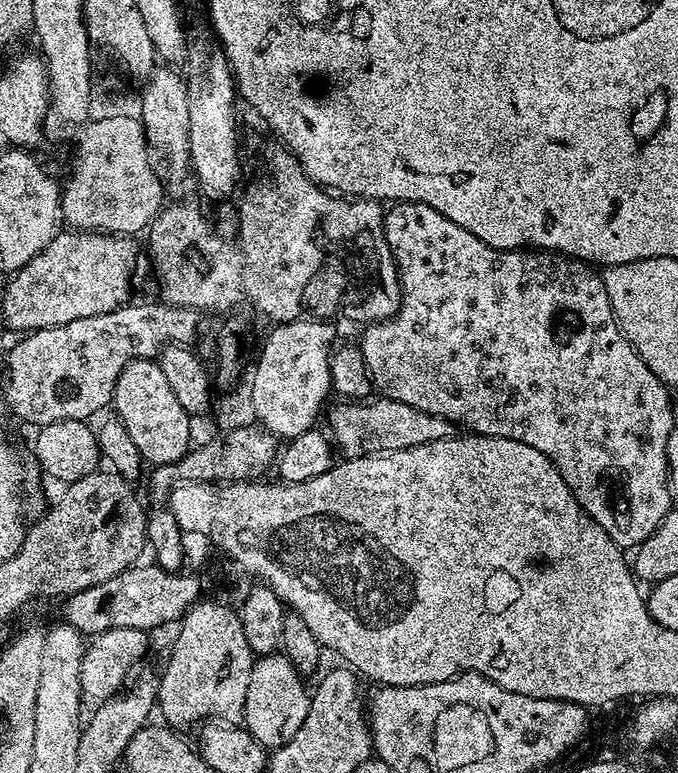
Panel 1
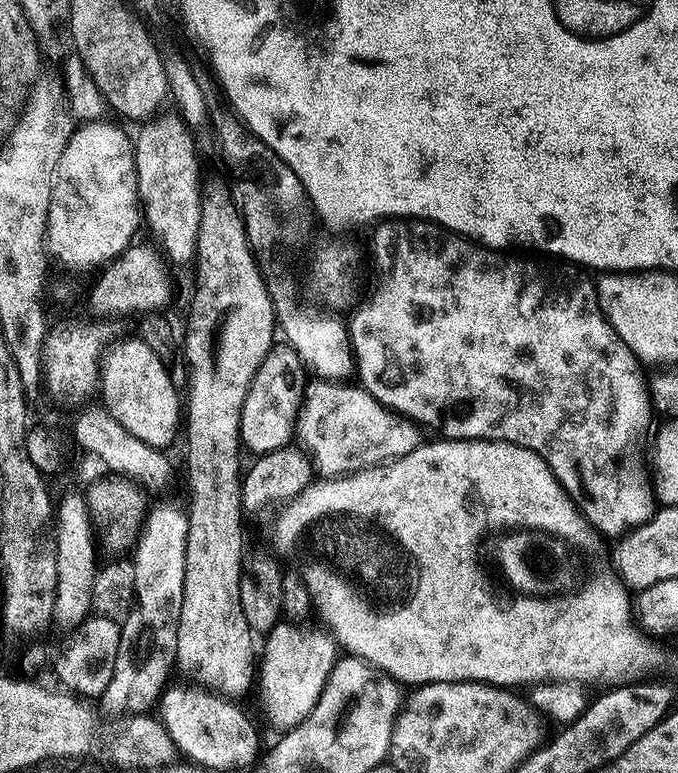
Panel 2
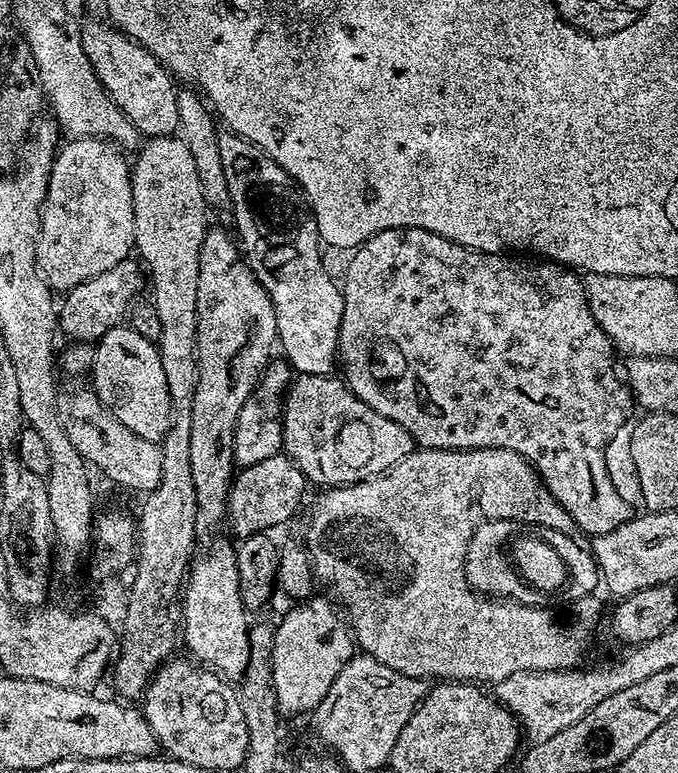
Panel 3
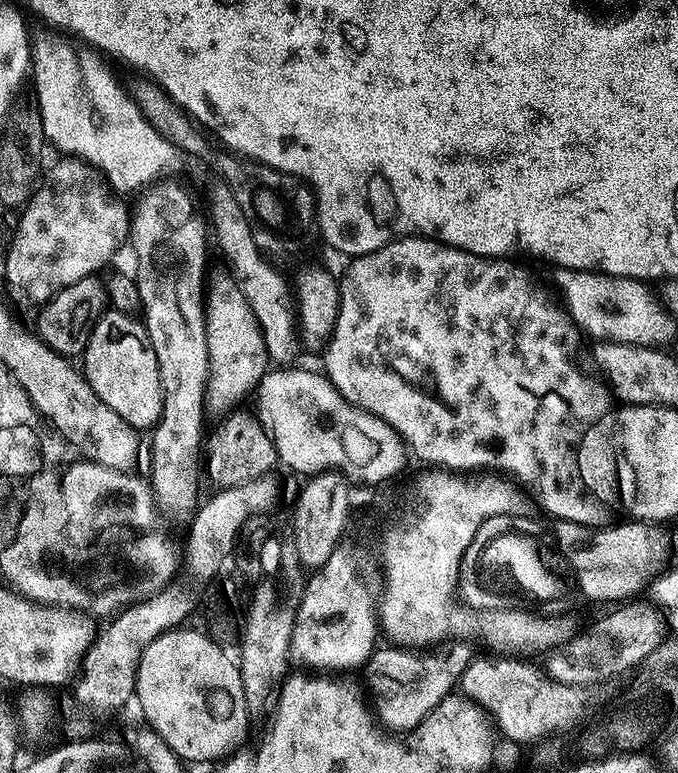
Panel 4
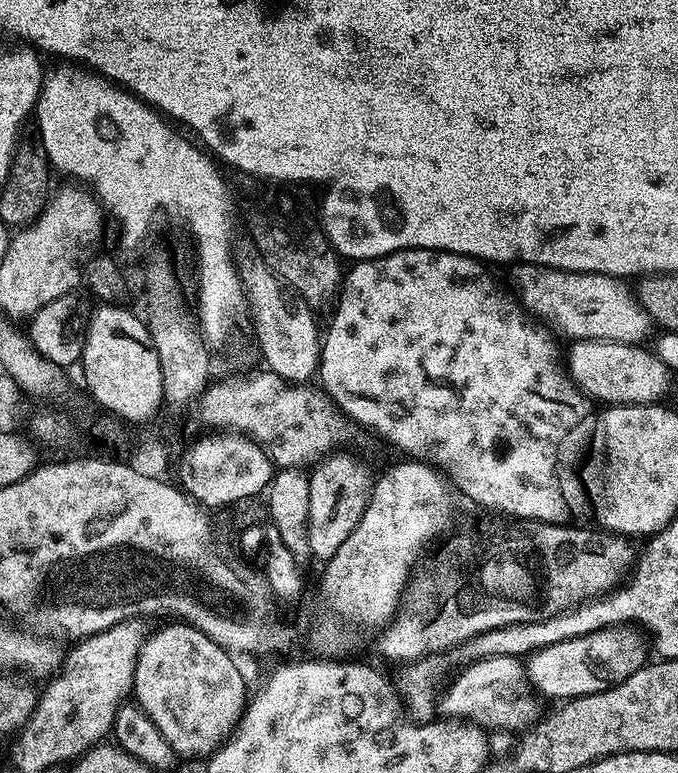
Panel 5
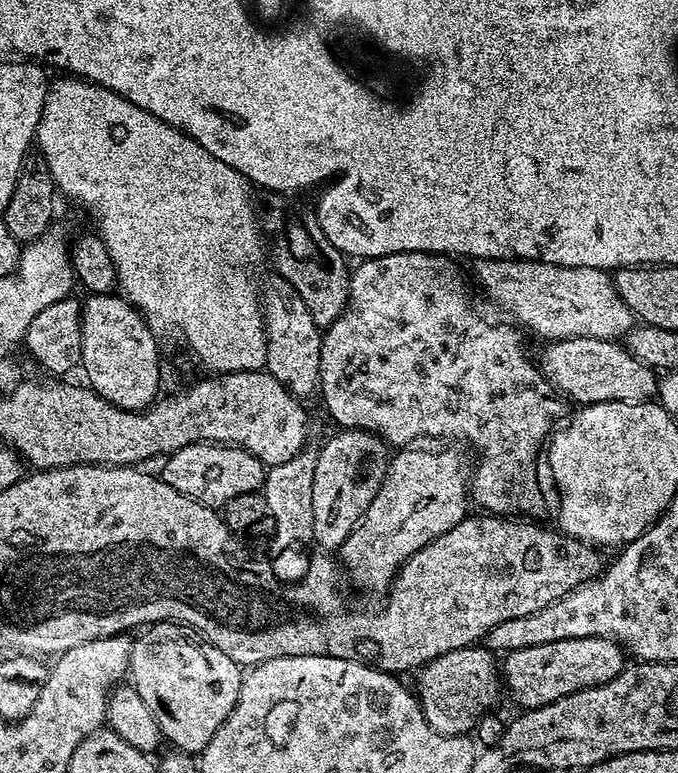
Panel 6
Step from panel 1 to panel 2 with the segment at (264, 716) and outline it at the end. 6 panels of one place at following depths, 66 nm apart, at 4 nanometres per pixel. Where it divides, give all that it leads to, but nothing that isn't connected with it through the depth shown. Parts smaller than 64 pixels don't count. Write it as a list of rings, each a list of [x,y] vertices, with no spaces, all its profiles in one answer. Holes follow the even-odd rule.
[[[279,622],[274,625],[264,641],[264,653],[258,656],[258,688],[260,684],[260,708],[268,719],[272,728],[277,728],[277,733],[283,734],[292,729],[313,710],[322,694],[323,686],[327,682],[327,676],[338,659],[338,645],[327,631],[304,632],[303,627],[295,626],[287,622]]]

